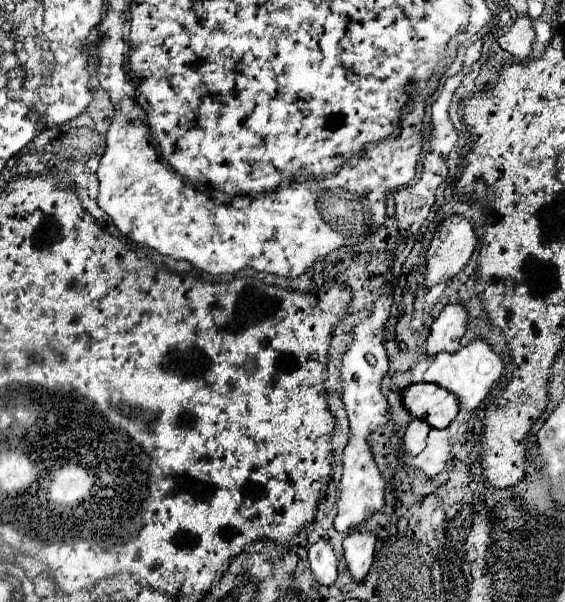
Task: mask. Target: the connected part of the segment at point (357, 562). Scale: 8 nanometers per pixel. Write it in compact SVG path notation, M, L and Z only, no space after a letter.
M355 529L351 535L345 537L343 541L343 557L349 565L349 571L355 581L363 581L371 563L373 563L373 553L377 545L377 533L373 531L359 531Z

